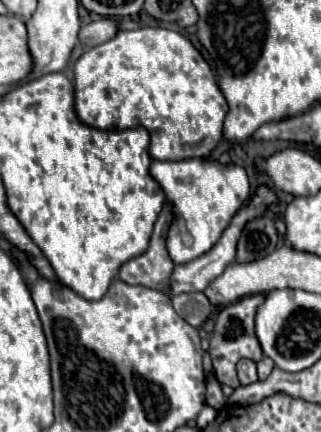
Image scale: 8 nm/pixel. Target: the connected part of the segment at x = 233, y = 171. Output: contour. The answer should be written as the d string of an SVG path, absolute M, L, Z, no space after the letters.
M190 158L190 160L180 160L180 162L154 160L150 166L150 174L158 180L158 184L162 186L166 198L172 202L172 208L174 208L174 220L172 220L172 226L170 226L170 232L166 238L166 246L168 246L168 252L170 252L170 258L174 260L174 264L186 264L186 262L192 262L198 256L206 254L218 242L222 232L232 222L234 214L240 210L240 206L250 196L248 176L246 176L244 168L240 168L236 164L222 166L220 162L208 162L204 158Z

